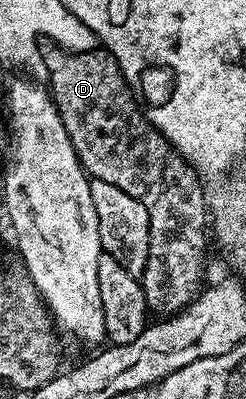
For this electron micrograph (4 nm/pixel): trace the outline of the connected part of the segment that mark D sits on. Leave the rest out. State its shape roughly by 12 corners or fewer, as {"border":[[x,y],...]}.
{"border":[[106,49],[41,55],[91,179],[149,213],[147,310],[204,282],[199,175]]}

